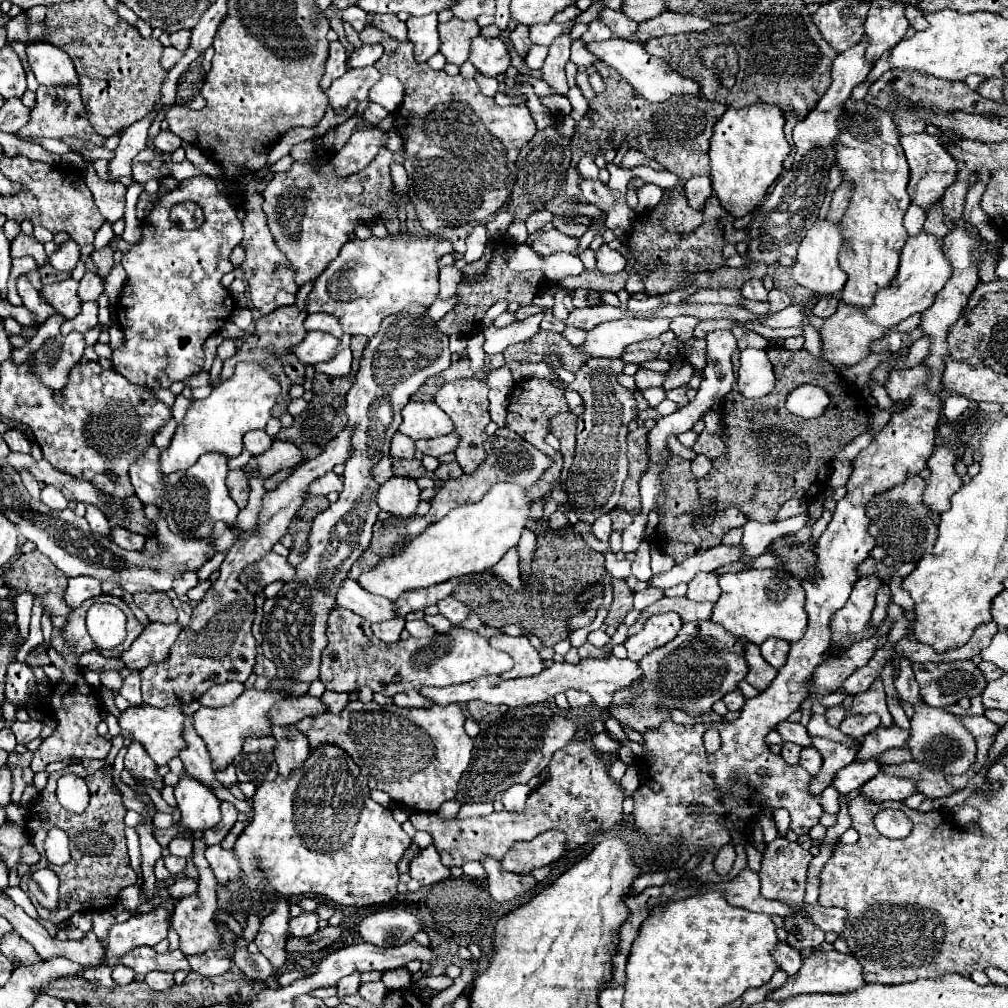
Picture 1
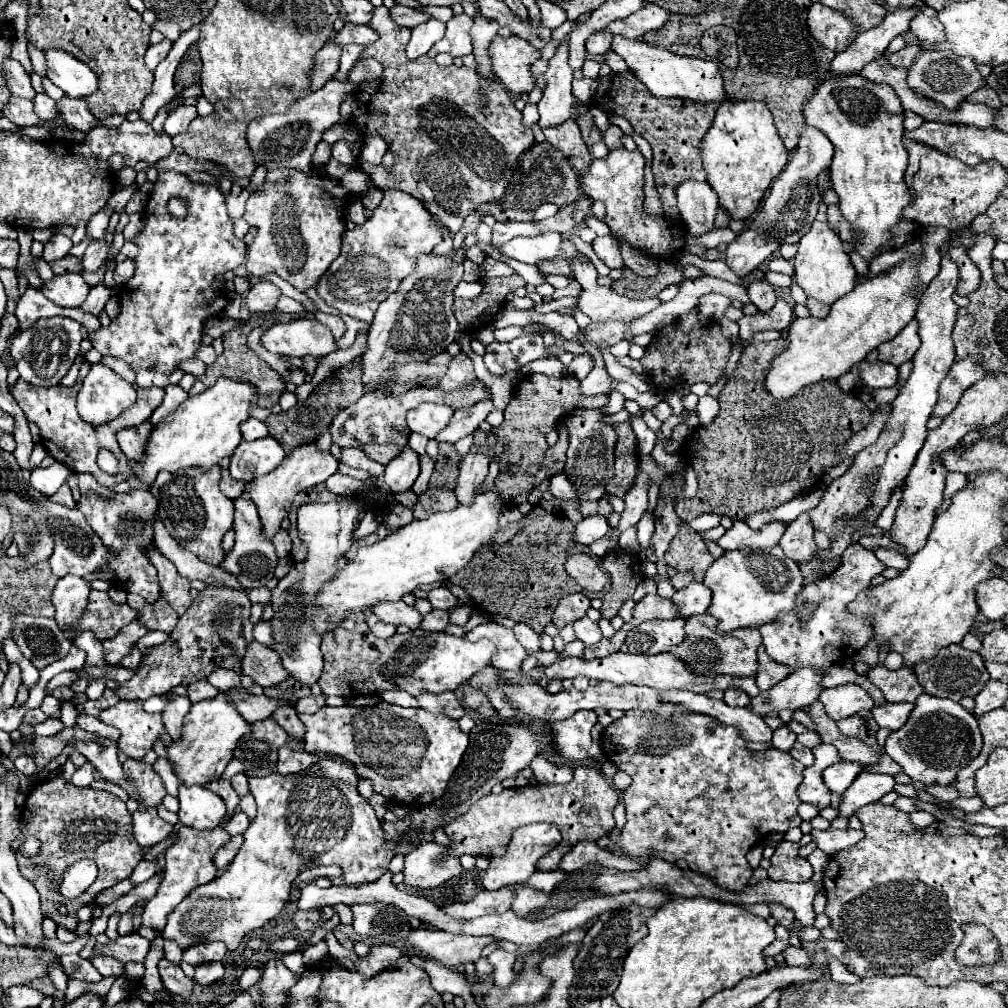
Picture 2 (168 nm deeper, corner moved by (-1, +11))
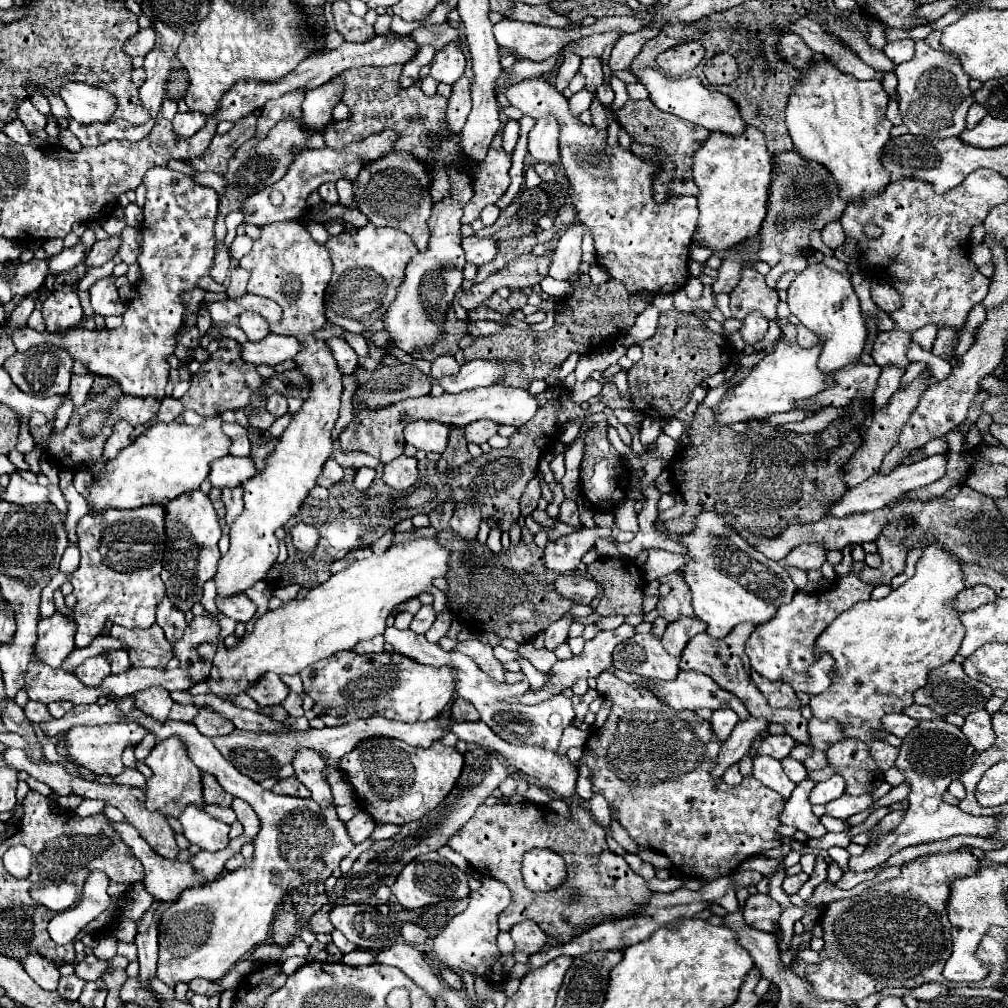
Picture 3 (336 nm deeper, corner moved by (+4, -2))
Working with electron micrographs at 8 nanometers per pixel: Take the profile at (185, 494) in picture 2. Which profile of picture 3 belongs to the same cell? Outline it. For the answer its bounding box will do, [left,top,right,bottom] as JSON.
[161,491,221,613]

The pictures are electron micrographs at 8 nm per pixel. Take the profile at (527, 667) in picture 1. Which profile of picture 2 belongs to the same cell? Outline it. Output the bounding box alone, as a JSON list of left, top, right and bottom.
[466,622,528,672]

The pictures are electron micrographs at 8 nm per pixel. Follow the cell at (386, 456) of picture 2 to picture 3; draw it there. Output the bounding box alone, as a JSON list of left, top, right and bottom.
[331,449,379,469]

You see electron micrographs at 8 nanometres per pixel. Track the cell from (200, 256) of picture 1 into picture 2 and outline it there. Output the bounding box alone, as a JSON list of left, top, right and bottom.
[90,170,246,388]

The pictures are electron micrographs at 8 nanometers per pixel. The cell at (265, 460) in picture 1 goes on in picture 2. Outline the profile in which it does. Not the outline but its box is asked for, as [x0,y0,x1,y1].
[230,436,286,482]

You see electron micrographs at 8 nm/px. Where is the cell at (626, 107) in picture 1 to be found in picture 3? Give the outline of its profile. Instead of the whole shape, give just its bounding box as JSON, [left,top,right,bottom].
[617,99,709,195]

